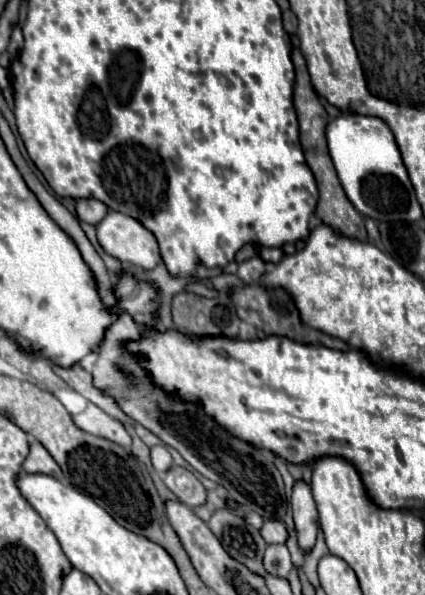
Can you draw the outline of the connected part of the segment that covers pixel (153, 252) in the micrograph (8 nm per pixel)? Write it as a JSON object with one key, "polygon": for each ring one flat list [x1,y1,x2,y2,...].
{"polygon":[[107,212,97,224,97,240,107,254,127,266,153,270,161,262,155,236,135,218,121,212]]}

